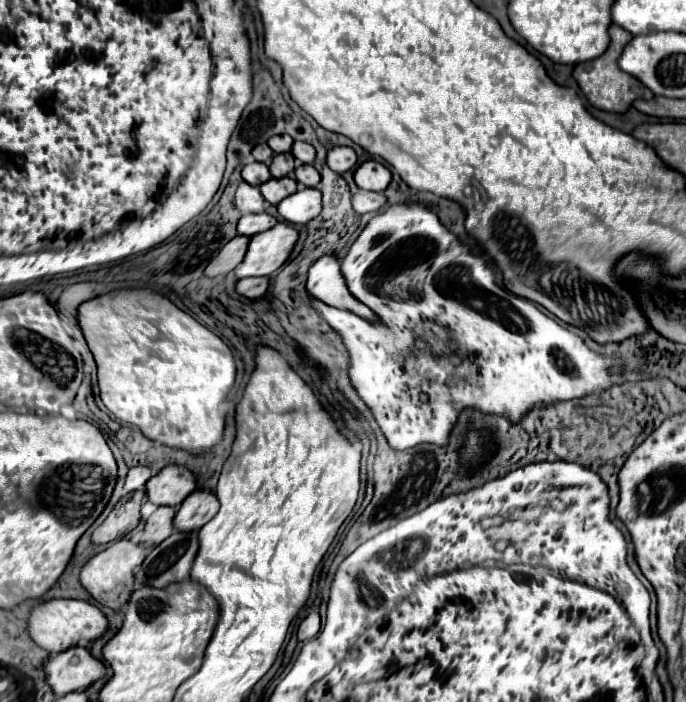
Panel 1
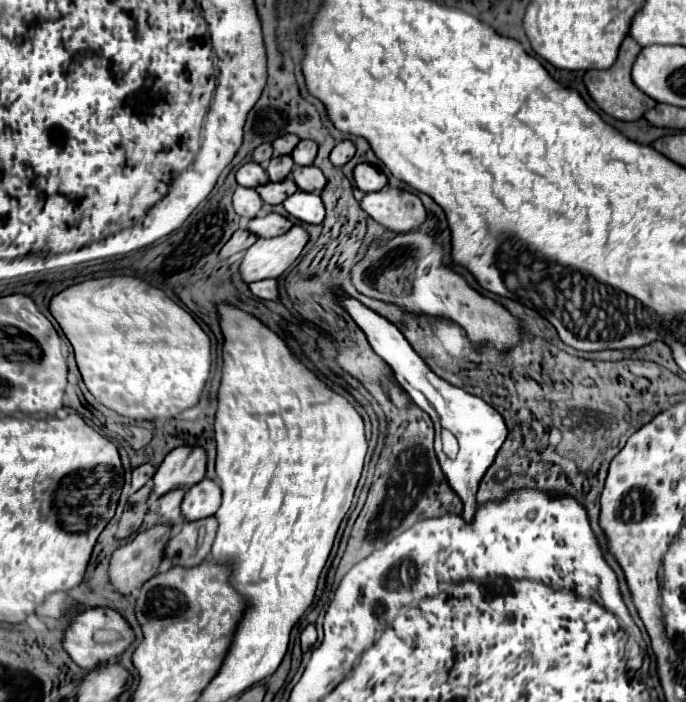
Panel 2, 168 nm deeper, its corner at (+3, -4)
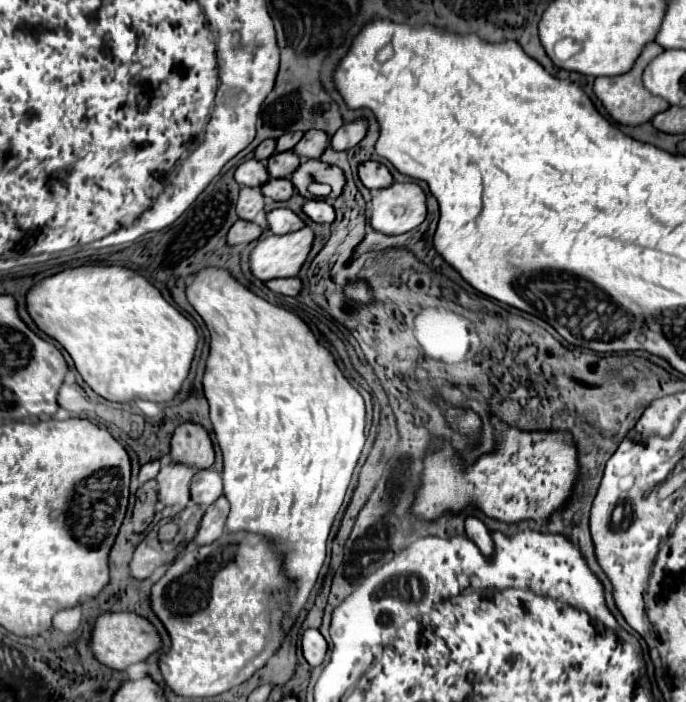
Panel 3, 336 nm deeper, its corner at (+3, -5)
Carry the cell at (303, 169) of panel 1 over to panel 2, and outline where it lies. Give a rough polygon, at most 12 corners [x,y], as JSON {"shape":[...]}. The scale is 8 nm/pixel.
{"shape":[[296,166],[292,178],[304,192],[320,192],[326,178],[316,166]]}

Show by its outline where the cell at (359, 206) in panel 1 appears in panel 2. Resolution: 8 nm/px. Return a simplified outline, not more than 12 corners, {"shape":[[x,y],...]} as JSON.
{"shape":[[398,188],[366,194],[360,206],[394,232],[426,220],[420,198]]}

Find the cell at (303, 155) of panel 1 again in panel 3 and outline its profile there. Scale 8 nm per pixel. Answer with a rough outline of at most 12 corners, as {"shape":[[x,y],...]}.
{"shape":[[320,129],[304,133],[294,151],[302,159],[318,159],[330,139]]}

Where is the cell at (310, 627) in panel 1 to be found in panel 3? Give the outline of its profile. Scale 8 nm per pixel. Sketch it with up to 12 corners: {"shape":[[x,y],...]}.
{"shape":[[306,629],[302,651],[310,667],[326,657],[328,643],[318,629]]}

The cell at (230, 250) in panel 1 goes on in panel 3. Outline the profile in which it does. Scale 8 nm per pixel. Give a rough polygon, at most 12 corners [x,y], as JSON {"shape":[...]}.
{"shape":[[238,219],[228,231],[228,243],[250,243],[262,235],[262,227]]}

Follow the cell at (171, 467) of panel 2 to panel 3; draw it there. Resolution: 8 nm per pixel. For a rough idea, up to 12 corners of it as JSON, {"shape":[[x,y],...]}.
{"shape":[[192,421],[176,427],[172,461],[208,469],[208,431]]}

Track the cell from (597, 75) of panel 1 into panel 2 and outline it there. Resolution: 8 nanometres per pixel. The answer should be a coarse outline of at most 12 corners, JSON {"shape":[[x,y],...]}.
{"shape":[[626,36],[614,66],[584,74],[592,100],[628,122],[656,106],[630,78],[642,48]]}

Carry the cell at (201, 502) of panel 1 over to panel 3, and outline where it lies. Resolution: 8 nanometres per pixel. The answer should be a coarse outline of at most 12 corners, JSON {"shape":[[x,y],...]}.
{"shape":[[214,469],[192,477],[192,501],[208,507],[222,495],[222,477]]}

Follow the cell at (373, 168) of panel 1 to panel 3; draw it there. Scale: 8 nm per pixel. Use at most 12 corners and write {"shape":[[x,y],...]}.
{"shape":[[366,161],[358,169],[368,189],[394,183],[388,167]]}

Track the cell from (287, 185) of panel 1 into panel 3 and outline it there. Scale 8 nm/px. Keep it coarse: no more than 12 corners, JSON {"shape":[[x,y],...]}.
{"shape":[[270,179],[262,193],[274,201],[288,201],[294,193],[290,179]]}

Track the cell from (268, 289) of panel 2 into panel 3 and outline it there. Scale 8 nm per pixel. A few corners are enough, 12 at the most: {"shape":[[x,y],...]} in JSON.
{"shape":[[298,277],[266,283],[274,293],[296,297],[302,291]]}

